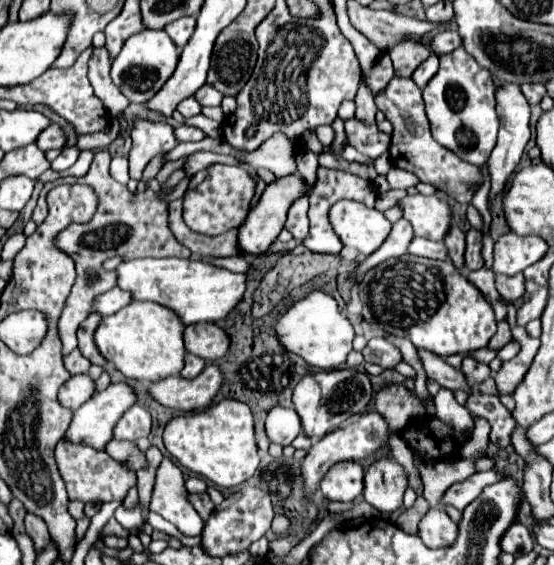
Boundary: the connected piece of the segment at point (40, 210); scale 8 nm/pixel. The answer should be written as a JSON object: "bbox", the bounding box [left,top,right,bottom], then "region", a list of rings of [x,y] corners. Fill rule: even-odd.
{"bbox":[32,184,54,224],"region":[[[46,184],[44,188],[42,188],[42,192],[40,192],[40,200],[38,200],[38,206],[36,206],[36,210],[34,210],[34,214],[32,214],[32,220],[36,222],[36,224],[40,224],[46,216],[48,216],[48,204],[46,204],[46,194],[50,192],[50,188],[52,188],[54,184]]]}

